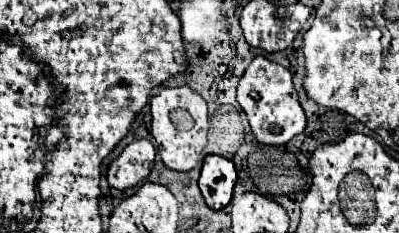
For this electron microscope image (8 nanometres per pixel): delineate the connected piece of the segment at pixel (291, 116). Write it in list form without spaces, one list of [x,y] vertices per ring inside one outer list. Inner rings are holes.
[[[262,55],[254,57],[254,61],[244,71],[244,75],[238,83],[236,101],[242,107],[242,111],[246,113],[250,129],[252,129],[258,143],[284,145],[294,135],[300,135],[306,127],[306,117],[304,117],[304,111],[298,103],[298,95],[292,85],[290,71],[278,63],[268,61]]]

